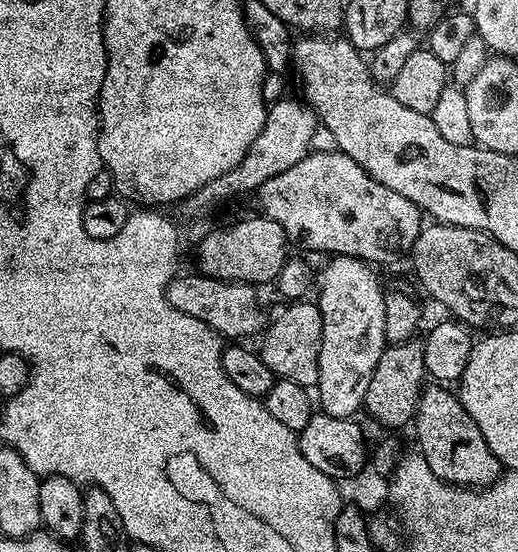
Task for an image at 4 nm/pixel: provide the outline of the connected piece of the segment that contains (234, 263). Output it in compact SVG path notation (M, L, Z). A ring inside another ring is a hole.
M266 215L258 216L247 217L244 221L229 226L228 229L215 229L212 233L205 234L203 242L199 245L198 272L204 273L207 277L216 277L222 281L244 281L246 285L256 287L263 287L266 281L267 284L274 282L275 277L281 271L281 267L287 262L289 242L285 231L281 231L281 223L273 223L273 219L269 219Z

